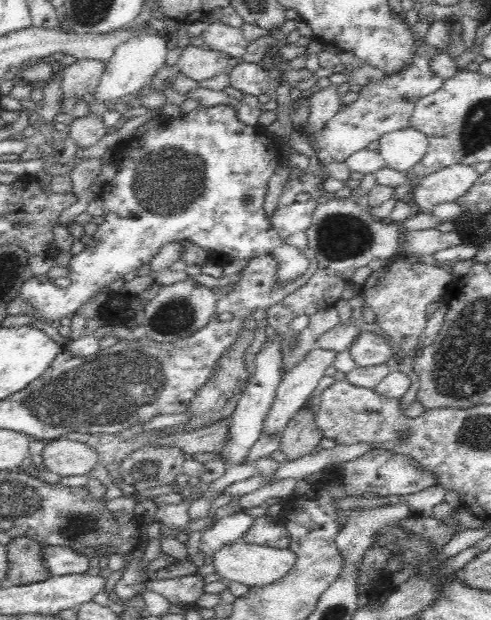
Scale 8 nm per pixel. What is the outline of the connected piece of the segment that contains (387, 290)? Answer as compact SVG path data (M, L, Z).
M389 261L387 265L377 271L373 271L367 281L358 290L358 294L364 297L364 304L373 308L376 317L376 324L382 334L390 341L401 348L400 354L406 356L415 346L418 345L419 336L424 332L427 322L427 306L433 302L445 302L444 295L450 289L455 280L451 270L443 267L433 267L425 262L409 263Z

